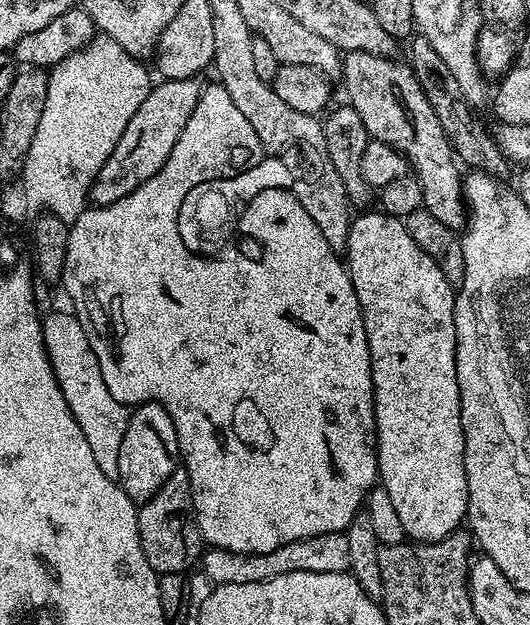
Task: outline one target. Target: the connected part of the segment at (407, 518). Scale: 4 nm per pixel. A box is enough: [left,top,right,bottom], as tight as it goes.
[344,211,468,543]

